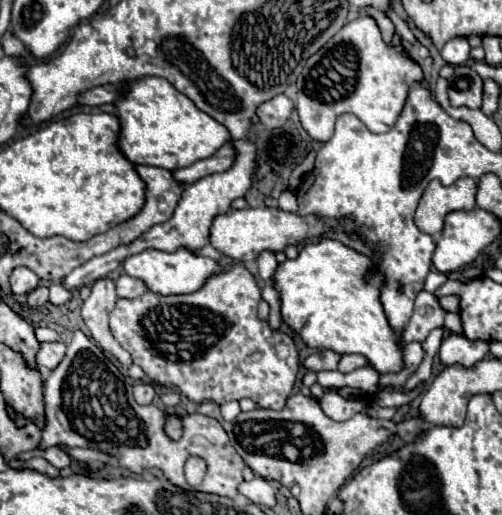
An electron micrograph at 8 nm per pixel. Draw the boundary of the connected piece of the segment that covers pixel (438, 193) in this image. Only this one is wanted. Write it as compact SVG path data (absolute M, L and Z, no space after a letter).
M461 177L457 179L457 183L449 187L433 179L427 185L419 201L419 207L415 211L415 225L429 235L439 233L443 229L447 213L463 211L463 209L469 211L475 207L475 191L477 185L469 177Z

